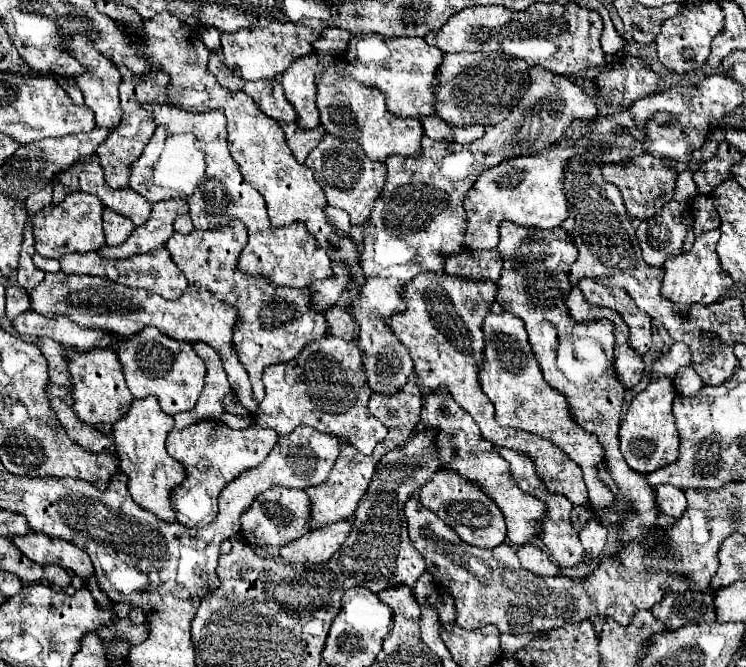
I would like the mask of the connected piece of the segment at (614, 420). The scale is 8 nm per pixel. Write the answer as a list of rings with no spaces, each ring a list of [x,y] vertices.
[[[505,222],[499,228],[499,244],[497,250],[501,252],[503,258],[503,270],[501,270],[501,278],[497,280],[497,302],[503,306],[505,312],[511,312],[515,316],[519,316],[525,322],[527,334],[529,334],[529,344],[533,346],[533,352],[537,356],[537,362],[541,366],[541,372],[545,376],[545,380],[559,392],[563,392],[569,400],[569,408],[573,418],[577,420],[577,424],[581,428],[585,428],[587,432],[593,432],[601,446],[605,448],[605,464],[607,464],[607,472],[613,476],[613,480],[617,482],[617,488],[621,492],[621,496],[633,504],[633,512],[627,512],[627,522],[623,524],[625,528],[623,532],[623,546],[627,546],[631,540],[635,538],[643,538],[649,536],[653,532],[657,532],[659,528],[655,528],[655,502],[653,502],[653,490],[647,486],[647,480],[643,474],[631,470],[623,458],[623,454],[619,452],[619,416],[621,416],[621,406],[623,406],[623,398],[625,398],[625,388],[621,386],[621,382],[615,376],[613,370],[613,342],[615,342],[615,334],[613,334],[613,324],[611,322],[585,322],[585,324],[577,324],[571,320],[567,308],[565,308],[565,296],[569,294],[571,286],[569,286],[569,268],[571,264],[577,260],[577,248],[573,246],[569,234],[557,226],[557,228],[549,228],[549,230],[541,230],[541,228],[525,228],[513,222]]]

